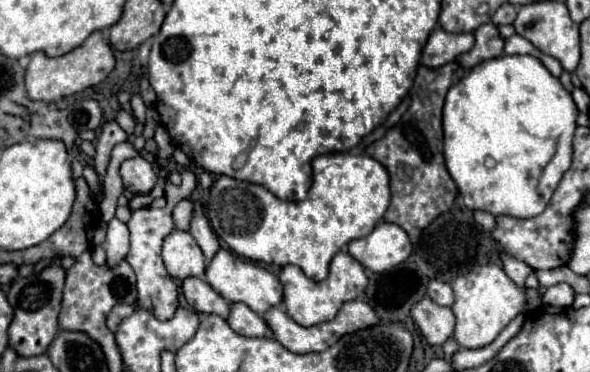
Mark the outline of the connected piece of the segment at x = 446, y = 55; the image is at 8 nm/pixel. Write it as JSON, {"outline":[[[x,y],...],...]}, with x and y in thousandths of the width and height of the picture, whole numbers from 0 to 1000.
{"outline":[[[739,75],[725,102],[725,134],[715,129],[715,172],[725,183],[742,183],[766,167],[776,145],[793,140],[803,124],[800,86],[766,91],[749,75]]]}

